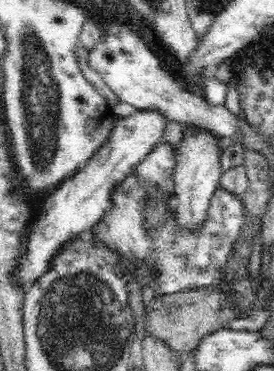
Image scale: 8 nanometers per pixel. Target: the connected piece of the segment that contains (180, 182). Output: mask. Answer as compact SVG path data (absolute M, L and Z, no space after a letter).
M184 125L182 139L176 144L174 168L174 210L177 225L181 229L194 231L206 219L211 197L219 187L222 174L221 154L218 136L207 129Z

